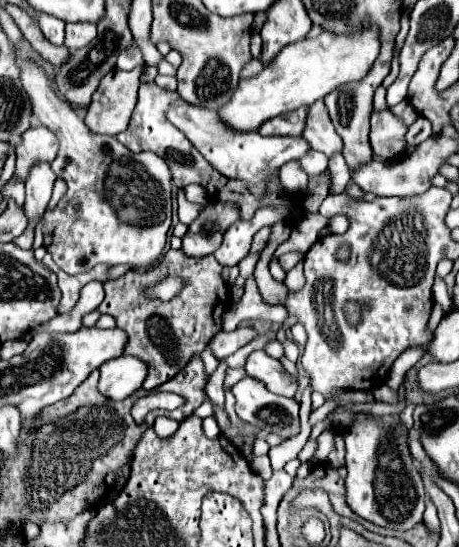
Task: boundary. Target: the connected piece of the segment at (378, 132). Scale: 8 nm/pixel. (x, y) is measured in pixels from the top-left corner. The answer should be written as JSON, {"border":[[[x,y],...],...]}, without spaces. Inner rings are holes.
{"border":[[[390,109],[374,111],[370,121],[370,145],[372,151],[382,159],[396,159],[406,151],[406,131],[402,119],[398,119]]]}

